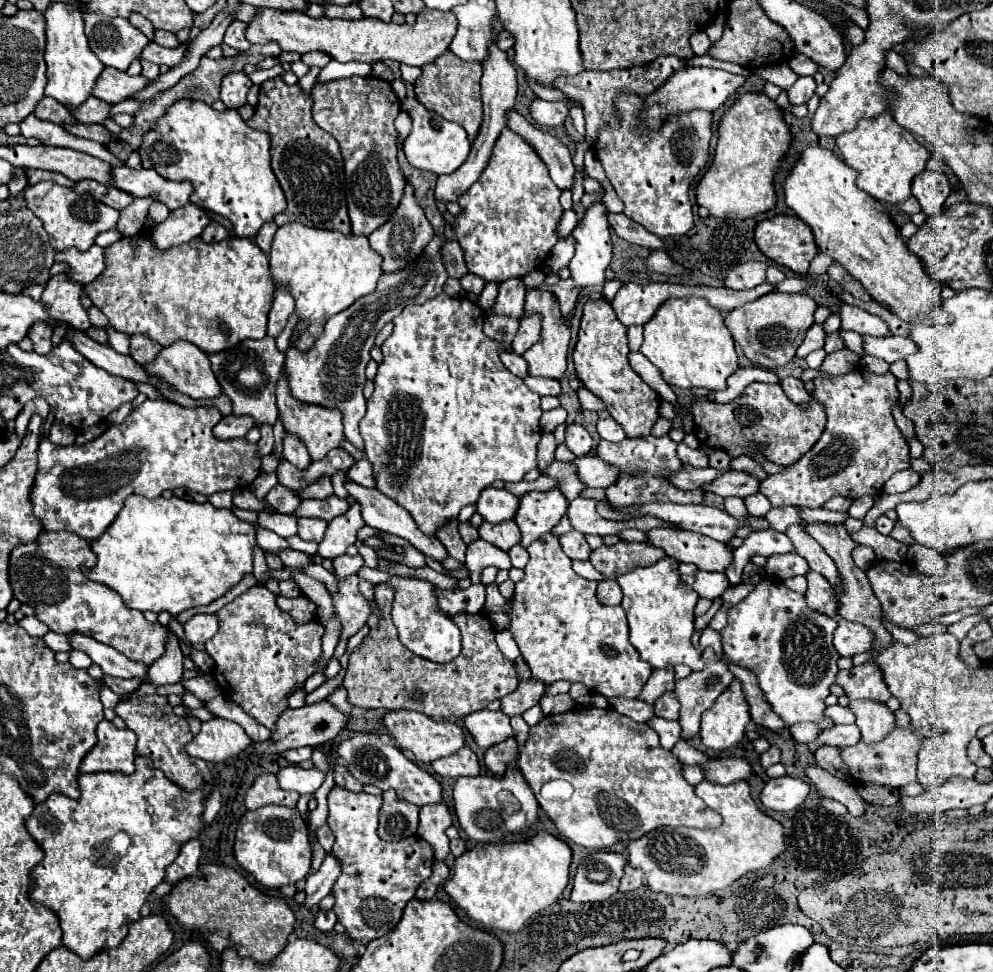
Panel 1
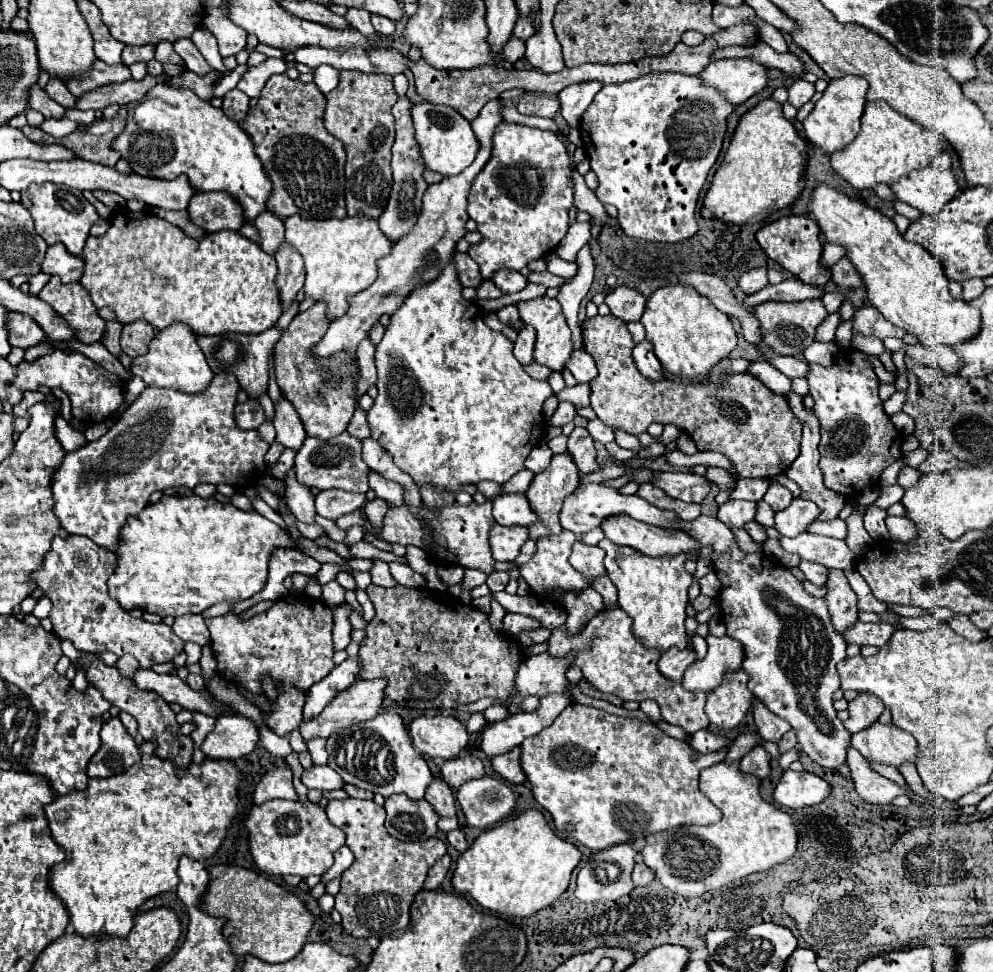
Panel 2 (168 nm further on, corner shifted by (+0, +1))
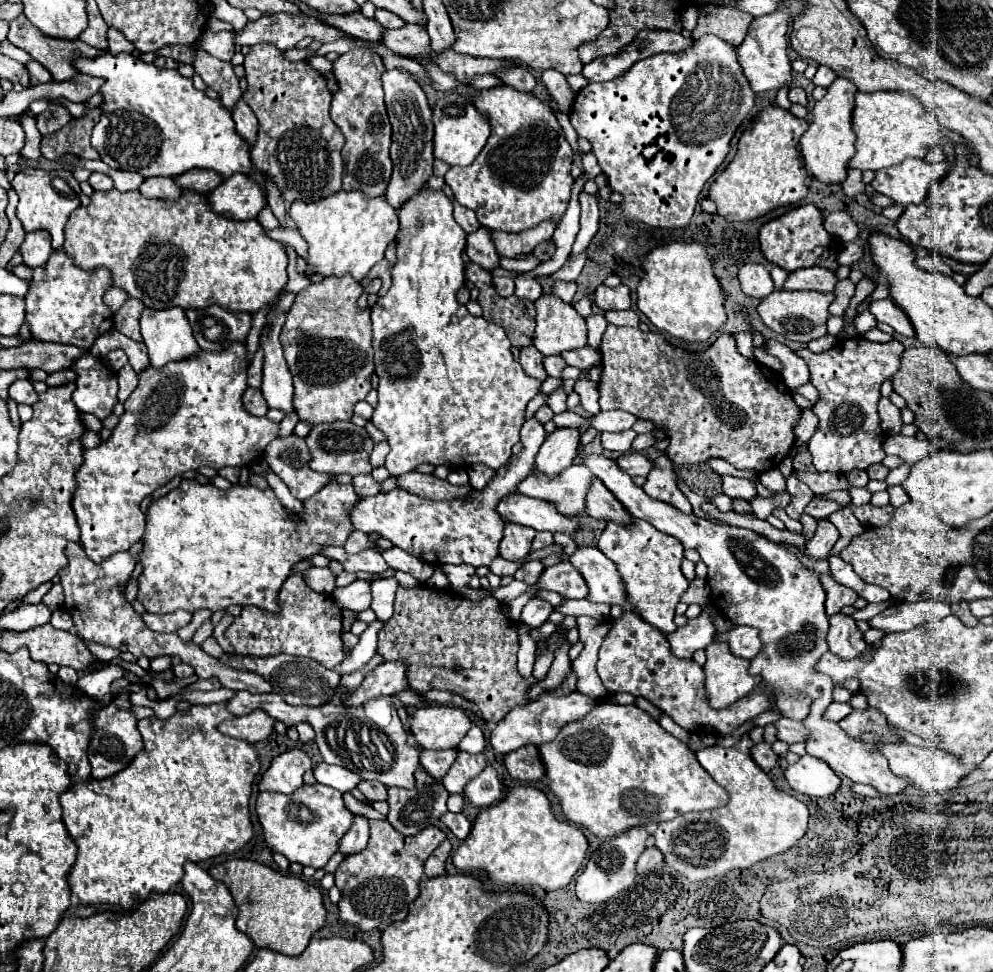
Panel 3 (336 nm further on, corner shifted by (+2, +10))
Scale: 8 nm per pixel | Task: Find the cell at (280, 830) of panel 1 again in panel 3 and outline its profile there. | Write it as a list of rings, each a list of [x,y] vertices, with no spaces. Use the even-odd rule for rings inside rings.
[[[302,785],[290,795],[260,793],[256,799],[258,821],[264,831],[264,841],[274,853],[282,853],[290,863],[322,869],[336,853],[340,837],[352,825],[352,813],[342,801],[342,793],[326,785]]]

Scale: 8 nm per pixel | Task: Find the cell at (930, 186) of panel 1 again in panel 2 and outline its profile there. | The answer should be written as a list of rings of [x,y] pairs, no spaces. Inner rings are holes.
[[[920,168],[890,184],[896,200],[920,210],[922,214],[938,214],[946,202],[958,194],[958,182],[952,170]]]

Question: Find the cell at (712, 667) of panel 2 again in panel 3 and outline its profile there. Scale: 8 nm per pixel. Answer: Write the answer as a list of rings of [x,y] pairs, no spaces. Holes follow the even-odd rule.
[[[736,625],[736,627],[728,629],[728,631],[716,633],[716,635],[714,635],[714,641],[728,643],[728,645],[730,645],[730,651],[732,651],[736,657],[742,657],[742,659],[754,659],[756,653],[760,651],[758,629],[754,629],[754,627]]]

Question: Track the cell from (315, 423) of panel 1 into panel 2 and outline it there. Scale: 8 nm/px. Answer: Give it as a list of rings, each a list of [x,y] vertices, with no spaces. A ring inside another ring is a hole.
[[[320,300],[312,308],[296,314],[274,346],[276,380],[282,394],[296,408],[306,434],[322,440],[330,440],[348,428],[356,410],[356,382],[360,378],[358,360],[350,352],[336,352],[330,358],[318,358],[312,354],[312,348],[326,334],[328,324],[326,302]]]

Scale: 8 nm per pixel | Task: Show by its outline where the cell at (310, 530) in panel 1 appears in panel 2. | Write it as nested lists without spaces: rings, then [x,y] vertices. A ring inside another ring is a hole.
[[[294,468],[286,472],[284,484],[286,484],[284,500],[286,500],[288,508],[292,510],[292,514],[294,514],[300,522],[314,524],[314,516],[316,516],[316,510],[314,510],[314,494],[310,492],[308,486],[298,484]]]

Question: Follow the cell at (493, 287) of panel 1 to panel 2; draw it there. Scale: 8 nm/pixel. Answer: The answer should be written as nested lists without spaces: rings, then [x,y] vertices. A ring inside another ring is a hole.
[[[536,298],[518,302],[520,318],[536,328],[534,360],[560,372],[566,360],[572,356],[572,332],[562,314],[562,306],[556,298]]]

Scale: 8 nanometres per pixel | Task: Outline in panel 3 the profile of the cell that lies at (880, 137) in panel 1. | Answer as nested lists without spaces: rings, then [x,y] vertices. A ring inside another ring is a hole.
[[[858,91],[852,113],[852,127],[856,133],[856,155],[848,161],[848,167],[860,171],[878,171],[890,165],[898,165],[908,157],[924,159],[926,153],[940,141],[940,123],[920,101],[908,93]]]

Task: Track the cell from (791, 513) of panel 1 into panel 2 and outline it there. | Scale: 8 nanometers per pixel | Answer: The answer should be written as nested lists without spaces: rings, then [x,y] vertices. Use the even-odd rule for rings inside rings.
[[[795,498],[790,502],[788,508],[776,512],[776,530],[782,536],[798,536],[802,532],[806,532],[808,524],[814,522],[820,516],[820,508],[804,498]]]

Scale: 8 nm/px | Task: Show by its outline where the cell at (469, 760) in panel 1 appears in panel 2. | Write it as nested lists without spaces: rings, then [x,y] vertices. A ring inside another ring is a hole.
[[[470,754],[464,758],[452,760],[452,762],[444,762],[440,768],[440,774],[452,788],[460,788],[468,780],[482,778],[484,776],[484,764],[480,762],[480,758]]]

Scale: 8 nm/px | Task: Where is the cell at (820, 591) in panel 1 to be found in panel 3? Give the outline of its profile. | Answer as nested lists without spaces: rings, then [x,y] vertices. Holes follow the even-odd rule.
[[[820,521],[816,535],[810,541],[806,541],[806,557],[810,557],[812,561],[828,559],[838,537],[838,529],[830,521]]]

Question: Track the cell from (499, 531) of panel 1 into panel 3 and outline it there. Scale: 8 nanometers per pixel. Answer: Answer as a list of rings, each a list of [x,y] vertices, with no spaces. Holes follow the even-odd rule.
[[[508,521],[504,525],[504,537],[500,541],[500,557],[510,559],[510,561],[524,559],[532,551],[530,543],[532,543],[534,535],[536,535],[534,529]]]

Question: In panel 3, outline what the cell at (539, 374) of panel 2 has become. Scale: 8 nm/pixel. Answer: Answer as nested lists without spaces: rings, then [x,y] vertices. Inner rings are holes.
[[[556,355],[556,357],[544,357],[542,365],[544,365],[544,371],[546,371],[550,377],[560,377],[560,371],[566,367],[566,363],[562,361],[560,355]]]

